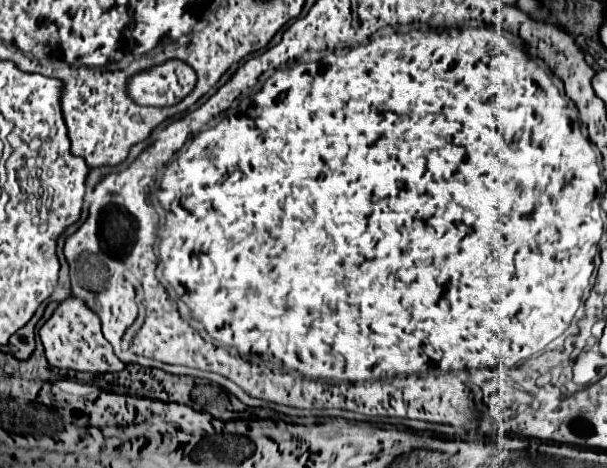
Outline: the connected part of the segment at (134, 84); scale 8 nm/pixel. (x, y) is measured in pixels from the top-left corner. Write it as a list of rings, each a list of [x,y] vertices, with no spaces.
[[[169,60],[129,80],[129,96],[141,106],[171,106],[195,86],[195,72],[181,60]]]

